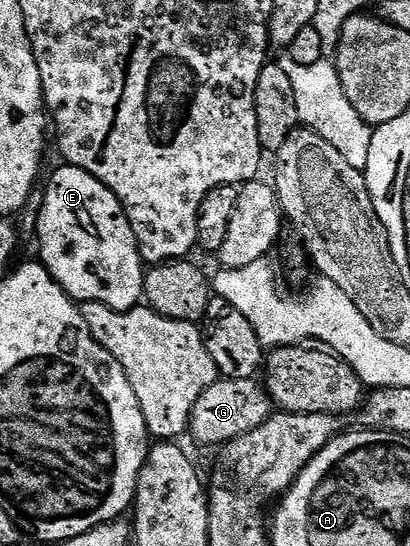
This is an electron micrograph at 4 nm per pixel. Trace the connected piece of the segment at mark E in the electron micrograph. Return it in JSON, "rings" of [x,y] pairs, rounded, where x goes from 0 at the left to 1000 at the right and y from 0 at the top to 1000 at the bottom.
{"rings":[[[149,304],[107,337],[107,377],[93,394],[88,441],[98,480],[127,502],[127,509],[183,553],[244,553],[285,571],[310,571],[339,562],[349,548],[346,526],[356,515],[351,478],[327,434],[322,414],[312,407],[298,372],[224,319],[193,308]]]}

